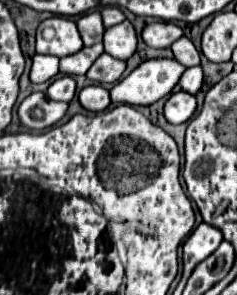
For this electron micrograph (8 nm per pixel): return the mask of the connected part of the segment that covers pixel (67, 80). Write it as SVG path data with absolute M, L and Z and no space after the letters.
M58 76L46 90L46 96L50 100L62 100L62 102L70 102L72 96L76 92L76 82L72 76Z

